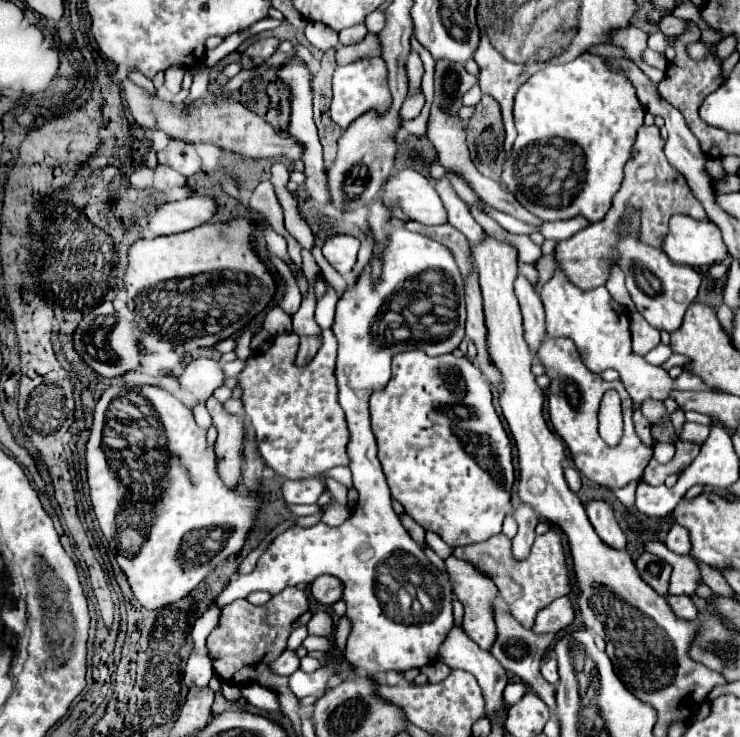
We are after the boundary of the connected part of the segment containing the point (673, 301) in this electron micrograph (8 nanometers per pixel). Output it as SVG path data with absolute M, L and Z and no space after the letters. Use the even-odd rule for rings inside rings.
M633 213L625 225L625 237L619 243L621 253L619 267L627 277L627 289L633 297L633 303L637 305L637 311L645 317L645 321L659 331L673 333L681 327L687 307L697 297L701 275L693 267L671 263L663 251L641 243L637 237L637 229L639 229L639 213Z

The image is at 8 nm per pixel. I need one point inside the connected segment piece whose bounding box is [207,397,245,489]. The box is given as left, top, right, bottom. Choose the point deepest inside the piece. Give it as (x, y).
(231, 428)

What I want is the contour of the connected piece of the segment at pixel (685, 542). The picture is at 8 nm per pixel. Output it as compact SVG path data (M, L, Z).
M673 525L665 537L665 547L677 555L687 555L691 549L687 529L681 525Z

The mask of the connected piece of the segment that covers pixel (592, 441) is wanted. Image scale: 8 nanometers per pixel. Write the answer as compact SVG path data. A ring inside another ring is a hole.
M547 337L547 341L543 341L543 347L539 347L537 359L545 367L545 375L551 379L549 393L547 393L551 425L553 425L555 433L565 441L577 471L583 473L589 481L611 487L611 489L623 487L633 479L641 479L643 469L647 467L647 463L653 455L653 449L643 445L635 433L635 427L631 421L633 403L631 403L631 397L625 391L623 383L621 381L609 383L609 381L603 381L601 375L591 373L583 365L579 351L575 349L575 343L567 337L559 337L559 339ZM607 389L615 389L623 401L623 437L621 437L619 445L615 445L615 447L609 447L597 433L597 409L599 409L599 401Z

